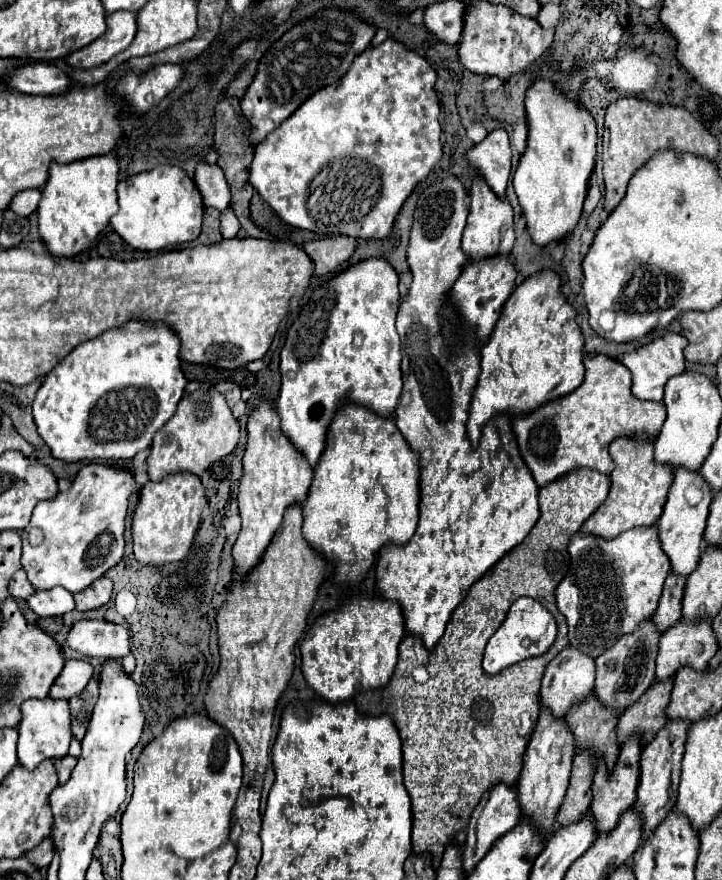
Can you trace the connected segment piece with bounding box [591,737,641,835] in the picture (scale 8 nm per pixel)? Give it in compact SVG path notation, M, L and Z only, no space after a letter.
M633 737L629 739L627 747L621 749L619 753L619 759L615 763L615 769L611 775L607 775L607 769L603 763L599 763L597 771L595 771L595 777L593 777L593 801L591 801L591 815L595 817L593 823L595 823L595 831L597 835L601 833L609 833L617 827L621 815L631 809L631 805L635 803L635 787L637 787L637 781L639 781L639 755L641 755L641 747L639 747L639 737Z

